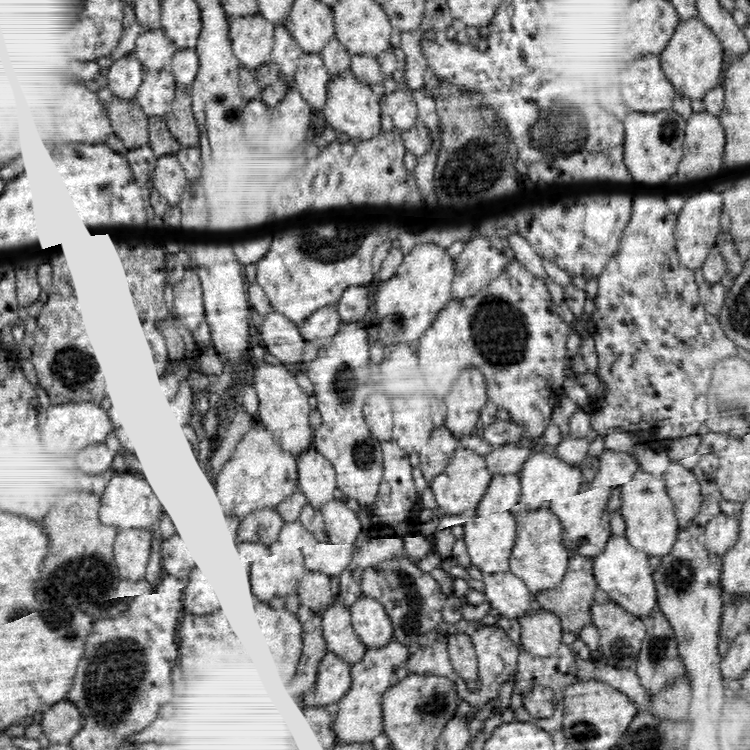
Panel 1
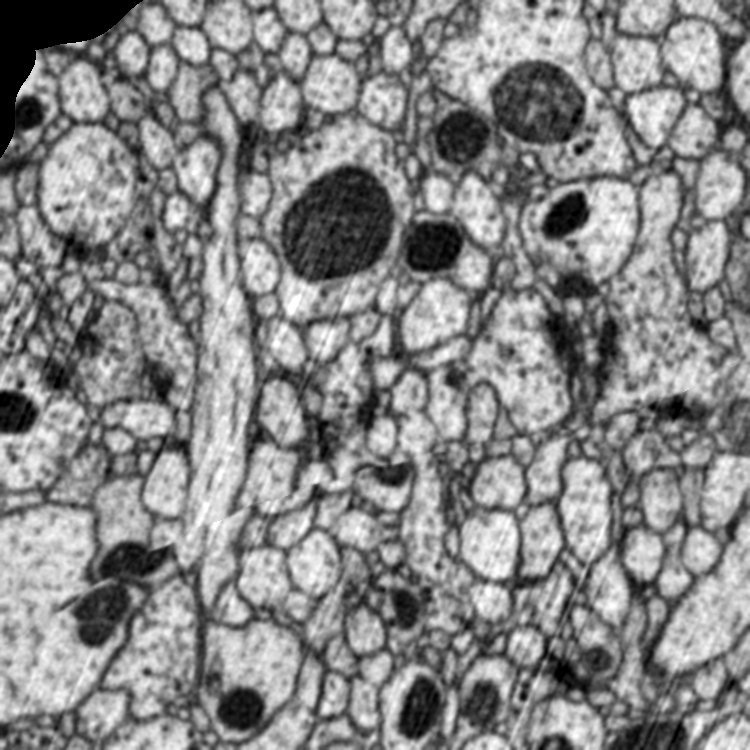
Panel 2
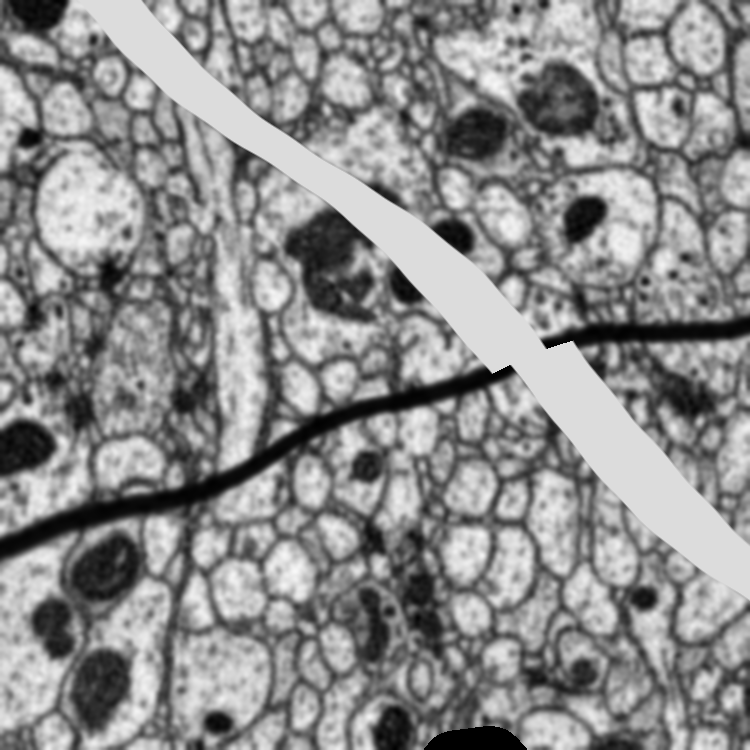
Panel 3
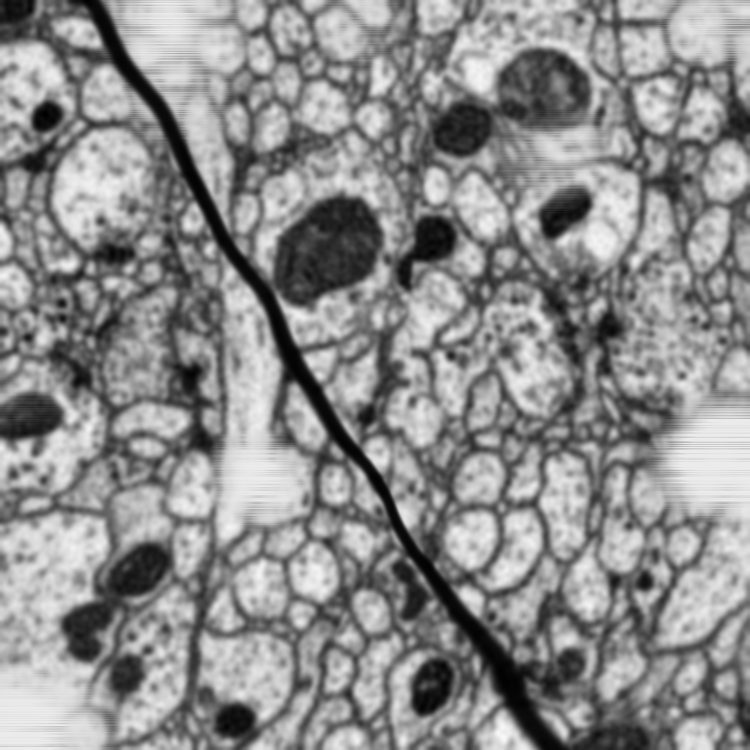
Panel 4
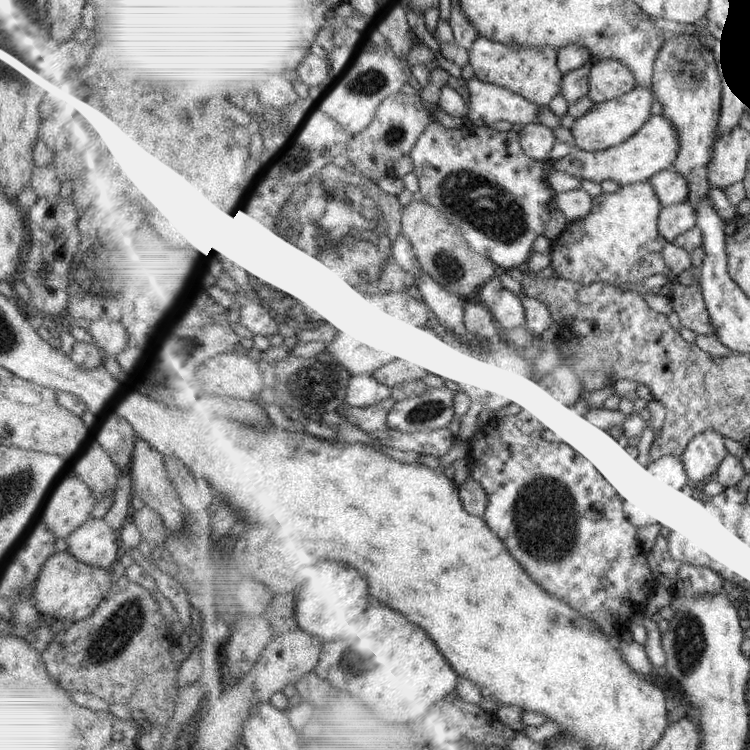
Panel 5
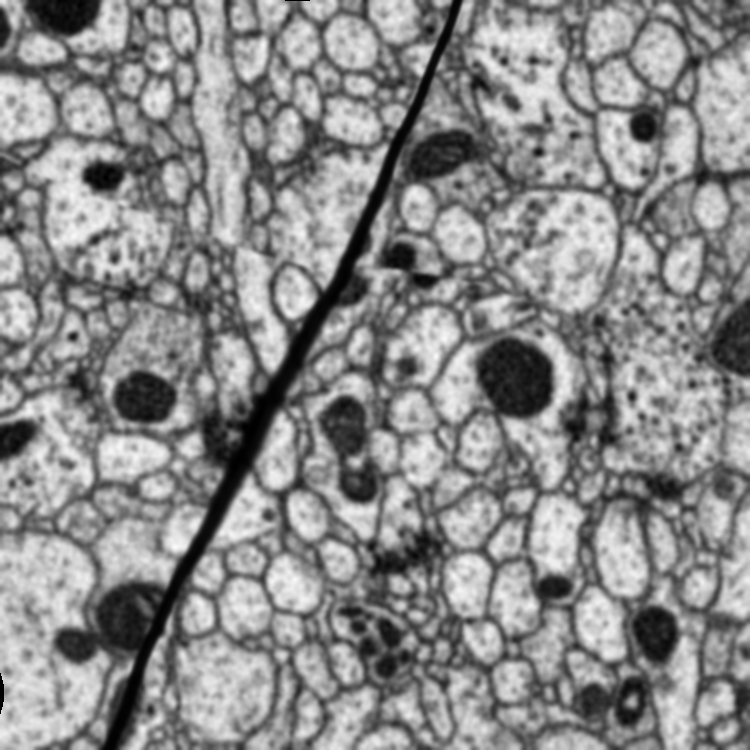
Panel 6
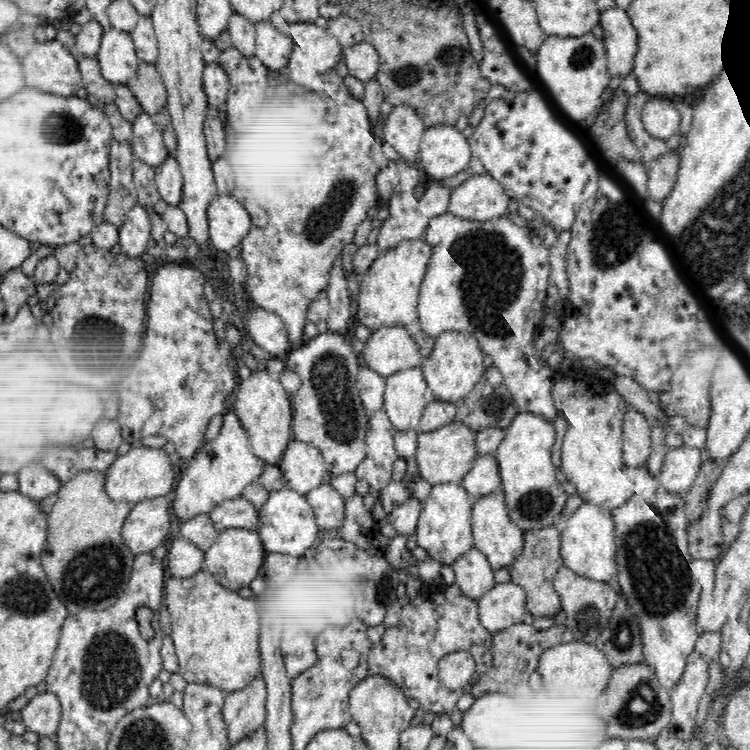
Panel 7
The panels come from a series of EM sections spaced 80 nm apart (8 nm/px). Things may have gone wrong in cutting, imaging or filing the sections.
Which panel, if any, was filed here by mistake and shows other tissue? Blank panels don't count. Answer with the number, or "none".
5

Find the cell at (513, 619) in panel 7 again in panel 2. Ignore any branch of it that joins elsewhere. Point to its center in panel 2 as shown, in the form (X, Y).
(526, 646)

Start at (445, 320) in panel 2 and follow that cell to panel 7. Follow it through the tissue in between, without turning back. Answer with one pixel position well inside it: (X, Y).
(388, 292)

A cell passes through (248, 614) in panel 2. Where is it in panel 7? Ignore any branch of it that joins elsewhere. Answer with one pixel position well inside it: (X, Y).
(184, 559)

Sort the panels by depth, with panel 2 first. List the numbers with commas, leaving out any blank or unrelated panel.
2, 4, 3, 1, 6, 7

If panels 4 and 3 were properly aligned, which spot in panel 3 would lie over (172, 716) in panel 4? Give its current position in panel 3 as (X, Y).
(152, 720)

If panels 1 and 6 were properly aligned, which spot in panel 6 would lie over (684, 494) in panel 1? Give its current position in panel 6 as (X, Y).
(663, 544)

